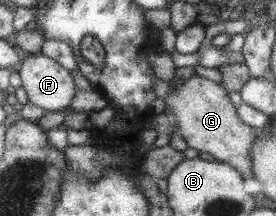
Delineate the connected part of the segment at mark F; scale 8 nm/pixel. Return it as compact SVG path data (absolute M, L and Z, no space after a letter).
M43 54L30 55L23 60L19 70L22 78L22 88L27 92L28 102L44 108L46 111L58 111L67 108L75 98L77 84L73 82L71 71L63 68L59 62Z

